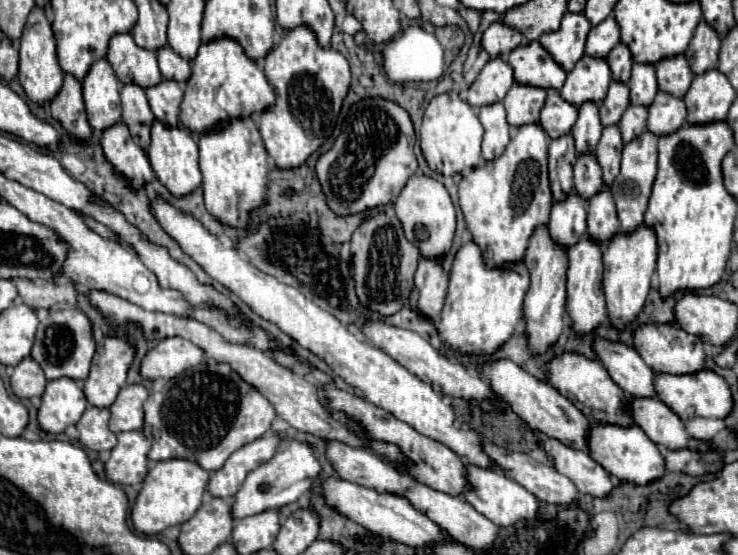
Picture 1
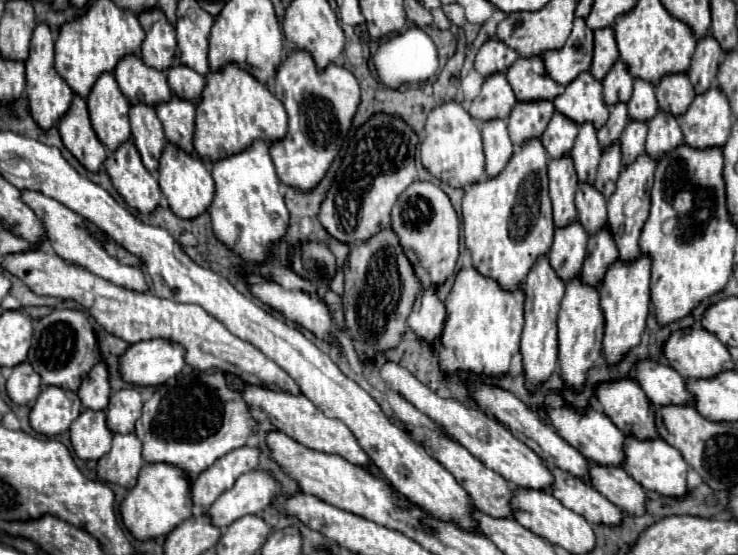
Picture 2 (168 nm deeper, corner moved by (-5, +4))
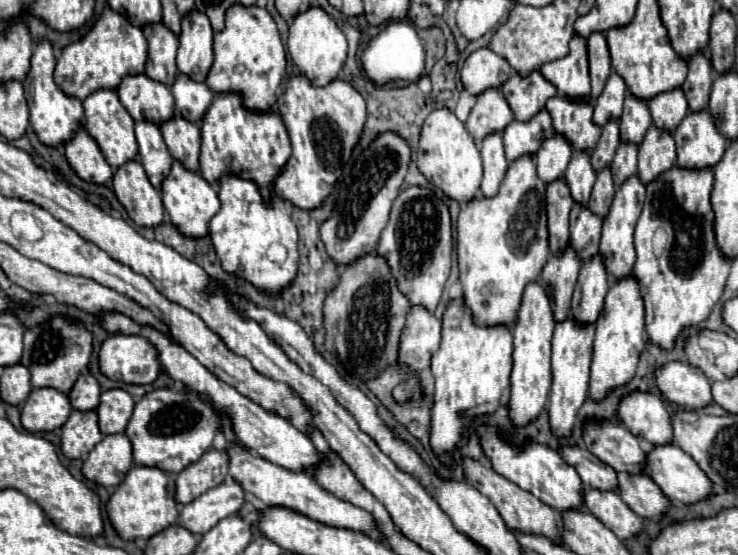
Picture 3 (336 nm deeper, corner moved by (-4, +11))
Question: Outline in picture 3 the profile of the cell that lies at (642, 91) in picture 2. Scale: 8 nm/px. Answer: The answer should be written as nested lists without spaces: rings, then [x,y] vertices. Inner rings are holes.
[[[632,93],[626,95],[624,111],[620,115],[622,125],[622,141],[642,141],[646,135],[646,129],[652,125],[652,115],[648,109],[648,103]]]

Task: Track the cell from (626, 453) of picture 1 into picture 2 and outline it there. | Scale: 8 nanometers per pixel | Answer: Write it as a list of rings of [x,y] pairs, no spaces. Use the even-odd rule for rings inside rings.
[[[627,438],[625,440],[623,470],[627,474],[631,474],[645,490],[653,490],[657,494],[677,498],[677,500],[689,494],[689,488],[687,488],[687,462],[683,460],[683,456],[673,446],[669,446],[661,438],[655,438],[655,440]]]

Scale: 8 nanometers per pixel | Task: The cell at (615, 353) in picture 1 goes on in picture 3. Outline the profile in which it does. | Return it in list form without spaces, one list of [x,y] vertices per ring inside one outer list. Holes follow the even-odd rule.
[[[686,361],[660,365],[656,367],[654,377],[662,395],[680,407],[700,409],[712,401],[708,379]]]

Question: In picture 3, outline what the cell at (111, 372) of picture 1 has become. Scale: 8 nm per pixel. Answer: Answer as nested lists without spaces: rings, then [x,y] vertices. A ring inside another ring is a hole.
[[[90,371],[80,373],[80,377],[76,379],[68,397],[70,397],[70,403],[72,403],[74,409],[82,409],[82,411],[98,409],[98,405],[100,405],[100,385],[98,385],[96,377]]]

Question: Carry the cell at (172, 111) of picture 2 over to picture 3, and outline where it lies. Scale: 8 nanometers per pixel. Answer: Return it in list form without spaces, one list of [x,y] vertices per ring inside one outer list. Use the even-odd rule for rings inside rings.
[[[176,113],[160,125],[160,131],[174,159],[182,161],[186,169],[198,169],[198,153],[200,153],[198,123]]]

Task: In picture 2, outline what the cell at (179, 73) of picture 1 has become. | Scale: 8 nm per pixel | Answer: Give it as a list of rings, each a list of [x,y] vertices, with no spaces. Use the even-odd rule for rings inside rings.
[[[175,64],[167,70],[167,80],[175,96],[183,96],[183,100],[191,100],[193,104],[199,102],[199,92],[203,92],[205,76],[197,74],[189,66]]]

